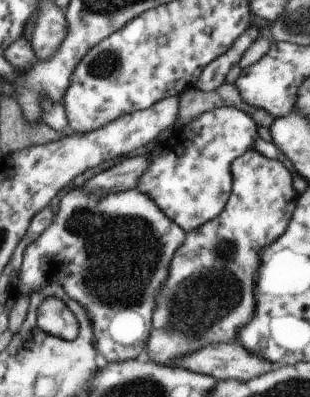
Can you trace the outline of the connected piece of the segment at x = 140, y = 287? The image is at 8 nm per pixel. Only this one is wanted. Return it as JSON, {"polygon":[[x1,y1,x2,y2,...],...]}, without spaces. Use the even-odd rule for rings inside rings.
{"polygon":[[75,187,60,198,58,206,48,228,24,249,18,271,20,295,30,296,45,284,58,284,64,293,83,306,91,322,95,348,104,360,107,363,133,361,150,336,155,294,165,281,170,259,182,244,185,232,136,188,97,197]]}

